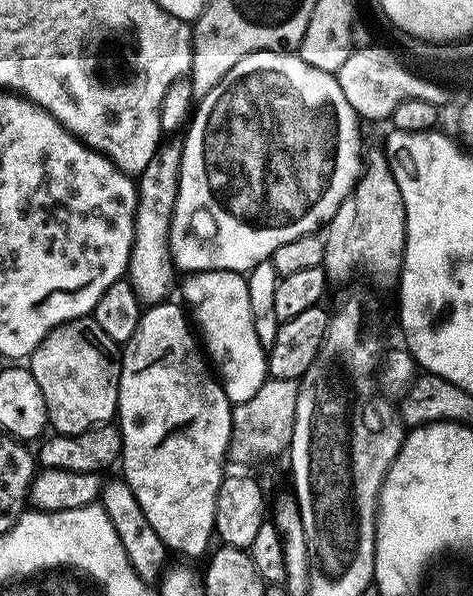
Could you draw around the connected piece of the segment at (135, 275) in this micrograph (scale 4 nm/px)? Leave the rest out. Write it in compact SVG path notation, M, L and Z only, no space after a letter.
M176 141L160 146L155 156L137 175L139 204L135 208L135 236L131 246L131 260L127 263L126 274L132 289L137 293L140 304L162 303L171 291L171 281L177 276L177 268L171 257L169 233L171 213L175 208L175 197L179 188L179 170L183 160L183 144Z

